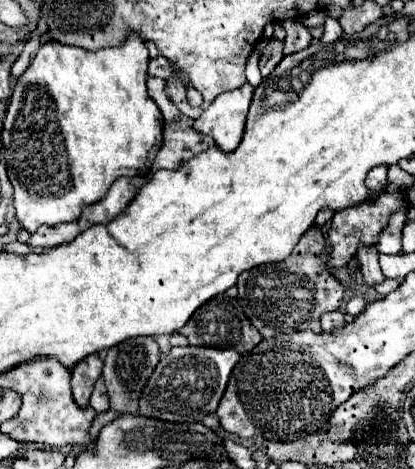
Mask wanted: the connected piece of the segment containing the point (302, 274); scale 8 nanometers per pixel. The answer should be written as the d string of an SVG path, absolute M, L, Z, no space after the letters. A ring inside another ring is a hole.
M309 228L285 260L261 264L239 276L237 302L263 338L277 338L299 330L311 330L319 334L323 332L319 322L321 314L339 310L345 288L329 274L323 254L327 256L323 234L317 228Z

